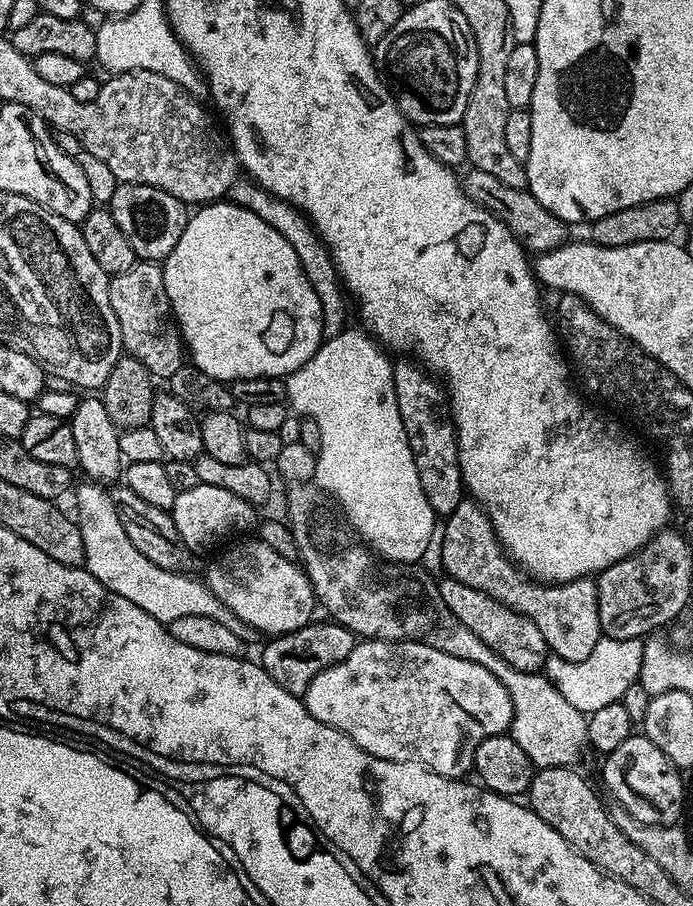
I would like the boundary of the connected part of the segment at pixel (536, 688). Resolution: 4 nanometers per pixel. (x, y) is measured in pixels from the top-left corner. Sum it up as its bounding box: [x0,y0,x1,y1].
[438,626,589,769]

